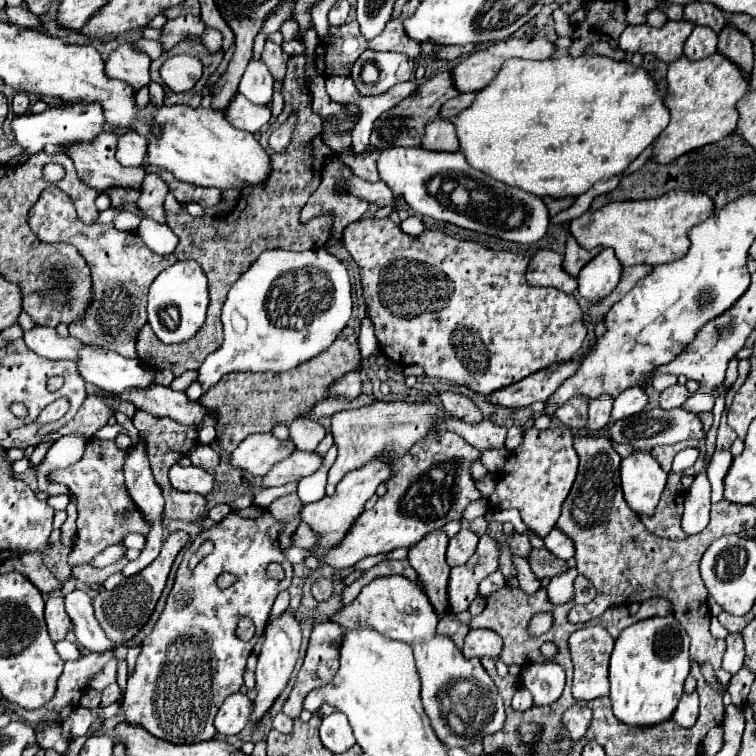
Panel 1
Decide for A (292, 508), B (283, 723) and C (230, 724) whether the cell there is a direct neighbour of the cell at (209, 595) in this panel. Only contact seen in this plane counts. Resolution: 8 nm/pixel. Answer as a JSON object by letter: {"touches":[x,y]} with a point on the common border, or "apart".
{"A":{"touches":[282,528]},"B":"apart","C":{"touches":[217,713]}}

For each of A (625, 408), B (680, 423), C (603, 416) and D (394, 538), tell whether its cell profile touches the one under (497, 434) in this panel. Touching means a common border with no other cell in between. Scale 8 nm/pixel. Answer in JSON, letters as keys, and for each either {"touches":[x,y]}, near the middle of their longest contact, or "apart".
{"A":"apart","B":"apart","C":"apart","D":{"touches":[461,436]}}

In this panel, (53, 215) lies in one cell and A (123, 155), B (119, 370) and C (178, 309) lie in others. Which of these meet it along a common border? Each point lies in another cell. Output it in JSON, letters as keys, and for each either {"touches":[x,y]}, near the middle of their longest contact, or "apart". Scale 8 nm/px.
{"A":"apart","B":{"touches":[118,353]},"C":{"touches":[151,284]}}

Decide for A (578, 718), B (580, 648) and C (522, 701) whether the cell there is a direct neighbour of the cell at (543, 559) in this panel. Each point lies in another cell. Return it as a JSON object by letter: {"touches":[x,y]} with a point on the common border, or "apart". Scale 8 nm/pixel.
{"A":"apart","B":"apart","C":"apart"}

